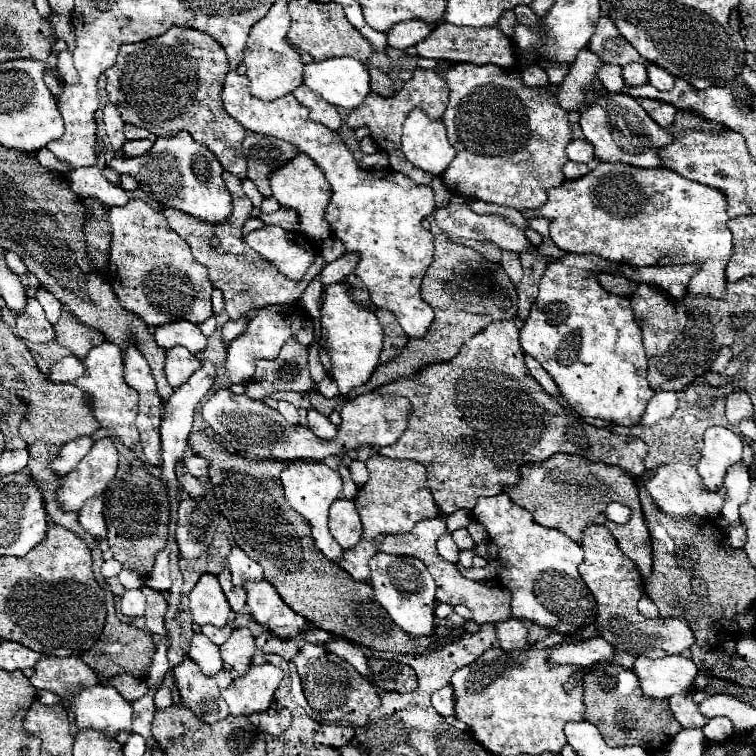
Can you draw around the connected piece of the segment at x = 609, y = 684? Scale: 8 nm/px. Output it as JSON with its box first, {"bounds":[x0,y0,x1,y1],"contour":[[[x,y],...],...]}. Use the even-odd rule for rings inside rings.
{"bounds":[584,665,682,755],"contour":[[[608,665],[594,673],[586,673],[584,705],[586,705],[584,719],[598,727],[598,731],[602,733],[604,741],[610,747],[640,745],[640,747],[646,747],[644,751],[648,755],[656,755],[660,751],[660,745],[656,745],[654,731],[664,733],[664,735],[656,735],[658,739],[670,739],[672,735],[676,735],[682,729],[680,723],[674,719],[672,711],[668,709],[668,701],[650,699],[650,697],[642,695],[634,671],[626,669],[622,665]]]}

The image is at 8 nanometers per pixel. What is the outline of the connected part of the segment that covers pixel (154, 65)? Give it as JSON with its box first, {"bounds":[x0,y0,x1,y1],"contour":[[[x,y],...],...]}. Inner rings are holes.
{"bounds":[106,27,246,179],"contour":[[[172,27],[160,37],[134,45],[122,45],[114,67],[106,71],[106,91],[110,103],[120,109],[124,123],[146,127],[156,137],[170,137],[178,131],[188,131],[196,143],[202,143],[216,155],[216,159],[228,173],[236,175],[238,179],[246,179],[246,155],[242,155],[240,145],[246,129],[238,121],[234,121],[222,105],[222,83],[228,71],[230,63],[226,59],[226,51],[216,39],[210,39],[210,35],[198,29]]]}

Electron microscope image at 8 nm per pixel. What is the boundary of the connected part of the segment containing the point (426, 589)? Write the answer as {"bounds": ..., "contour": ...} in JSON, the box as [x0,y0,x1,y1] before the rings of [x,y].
{"bounds":[370,553,436,637],"contour":[[[376,553],[370,559],[370,585],[374,589],[376,601],[388,611],[390,619],[410,637],[430,637],[434,635],[434,605],[436,605],[436,583],[424,563],[416,557]]]}

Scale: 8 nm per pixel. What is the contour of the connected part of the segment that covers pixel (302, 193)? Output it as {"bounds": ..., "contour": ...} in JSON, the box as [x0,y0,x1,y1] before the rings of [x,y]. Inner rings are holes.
{"bounds":[270,153,332,241],"contour":[[[298,153],[290,163],[272,171],[270,173],[270,187],[272,187],[272,197],[276,197],[276,201],[282,207],[292,207],[298,211],[302,233],[306,233],[314,241],[324,241],[330,237],[330,225],[324,221],[324,209],[330,201],[332,191],[324,179],[322,171],[316,167],[316,163],[308,155]]]}

